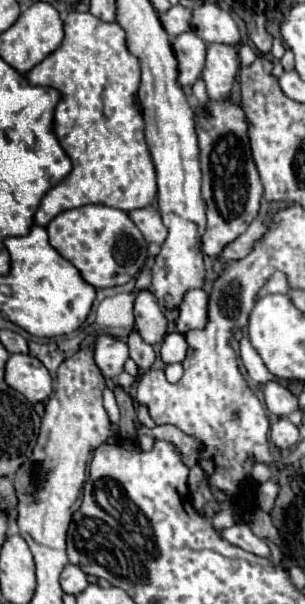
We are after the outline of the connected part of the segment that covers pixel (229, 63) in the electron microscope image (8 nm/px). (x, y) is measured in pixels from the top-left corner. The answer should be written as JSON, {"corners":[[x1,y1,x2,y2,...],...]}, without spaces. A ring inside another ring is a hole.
{"corners":[[209,44,207,62,203,68,203,80,211,100,227,100,239,70,239,58,233,46]]}

